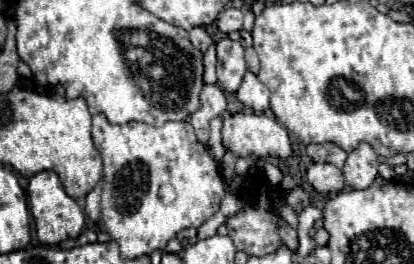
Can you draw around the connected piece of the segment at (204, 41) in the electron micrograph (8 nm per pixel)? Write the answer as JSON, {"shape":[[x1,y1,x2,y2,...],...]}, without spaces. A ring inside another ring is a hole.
{"shape":[[196,26,192,30,188,30,190,34,190,42,194,48,200,48,200,52,206,52,208,46,212,44,212,36,202,28,202,26]]}

